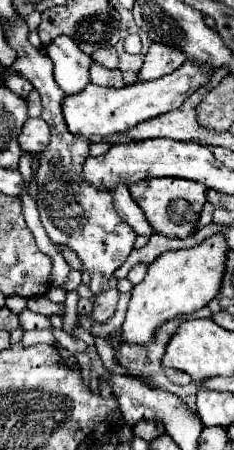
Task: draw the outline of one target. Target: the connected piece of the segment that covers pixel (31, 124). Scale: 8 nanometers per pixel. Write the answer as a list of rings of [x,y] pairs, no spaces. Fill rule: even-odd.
[[[28,118],[22,126],[22,134],[18,136],[18,144],[24,152],[38,154],[46,148],[50,142],[50,130],[48,124],[42,122],[42,118]]]

